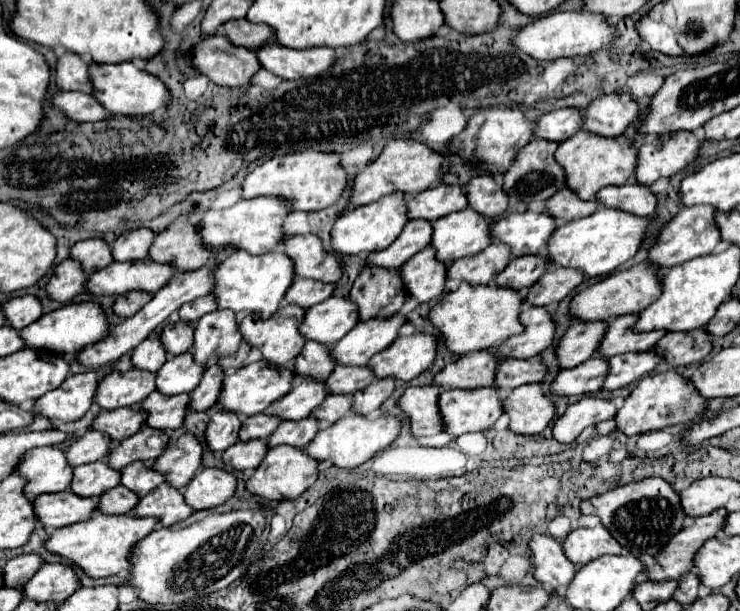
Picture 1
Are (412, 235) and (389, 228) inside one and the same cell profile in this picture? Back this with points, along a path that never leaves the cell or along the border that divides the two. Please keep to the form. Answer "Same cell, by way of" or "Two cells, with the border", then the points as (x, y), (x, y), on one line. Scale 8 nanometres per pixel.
Two cells, with the border (369, 254), (382, 251), (382, 249), (387, 249), (392, 245), (398, 238), (398, 235), (402, 233), (409, 220)

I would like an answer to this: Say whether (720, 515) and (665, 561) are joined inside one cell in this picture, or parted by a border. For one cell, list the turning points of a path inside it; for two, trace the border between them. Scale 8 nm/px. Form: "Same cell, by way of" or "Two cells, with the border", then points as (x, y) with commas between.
Same cell, by way of (684, 553)

